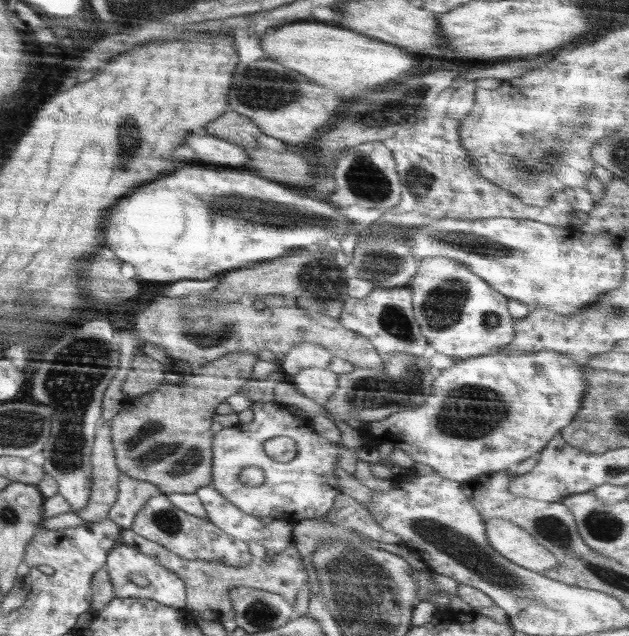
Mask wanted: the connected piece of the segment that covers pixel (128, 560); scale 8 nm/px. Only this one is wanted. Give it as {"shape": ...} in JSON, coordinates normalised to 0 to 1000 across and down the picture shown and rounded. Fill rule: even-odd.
{"shape":[[[189,852],[188,857],[172,871],[165,893],[173,901],[175,914],[178,915],[178,923],[184,940],[235,940],[237,943],[251,945],[251,948],[266,951],[272,956],[283,958],[296,954],[297,939],[294,917],[278,901],[273,901],[259,888],[254,888],[240,873],[229,873],[218,863]],[[207,903],[227,904],[235,914],[234,918],[219,920],[211,914],[207,914]]]}

